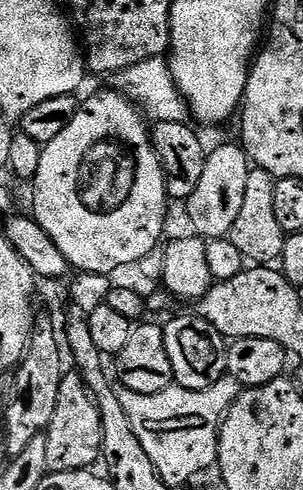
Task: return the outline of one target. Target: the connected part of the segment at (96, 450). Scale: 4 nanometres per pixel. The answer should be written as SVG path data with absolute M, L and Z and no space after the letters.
M75 371L63 374L58 387L57 406L50 423L43 434L46 439L46 467L49 473L82 473L93 468L92 465L104 456L102 447L102 415L90 395L90 387Z

